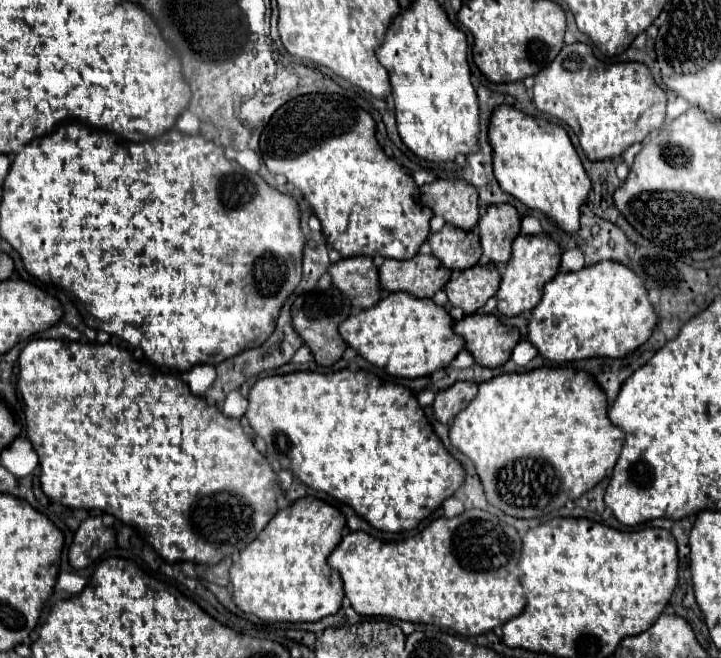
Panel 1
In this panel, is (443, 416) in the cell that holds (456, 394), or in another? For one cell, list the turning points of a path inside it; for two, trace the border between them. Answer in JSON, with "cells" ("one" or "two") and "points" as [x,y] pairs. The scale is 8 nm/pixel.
{"cells":"one","points":[[450,406]]}

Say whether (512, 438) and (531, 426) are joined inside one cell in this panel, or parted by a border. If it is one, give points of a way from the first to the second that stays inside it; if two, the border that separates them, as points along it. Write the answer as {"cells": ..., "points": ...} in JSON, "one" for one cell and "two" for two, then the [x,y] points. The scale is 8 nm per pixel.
{"cells":"one","points":[[522,442]]}

